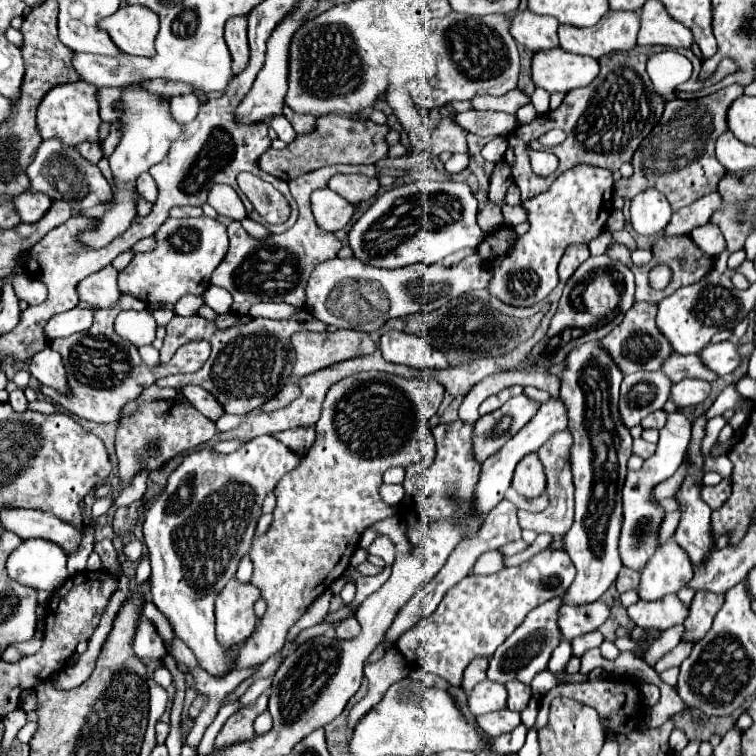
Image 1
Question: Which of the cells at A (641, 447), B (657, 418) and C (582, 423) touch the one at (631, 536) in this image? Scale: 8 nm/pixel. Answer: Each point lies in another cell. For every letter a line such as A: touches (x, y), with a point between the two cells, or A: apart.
A: touches (652, 453)
B: touches (665, 422)
C: touches (619, 537)

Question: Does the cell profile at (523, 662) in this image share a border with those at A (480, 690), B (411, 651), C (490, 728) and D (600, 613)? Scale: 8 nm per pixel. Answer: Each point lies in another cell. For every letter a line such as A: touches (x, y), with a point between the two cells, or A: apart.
A: touches (496, 681)
B: touches (523, 620)
C: apart
D: touches (558, 623)

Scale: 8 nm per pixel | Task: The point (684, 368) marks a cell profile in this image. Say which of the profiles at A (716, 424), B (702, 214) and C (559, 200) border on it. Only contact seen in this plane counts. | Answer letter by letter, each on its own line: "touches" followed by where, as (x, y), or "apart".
A: apart
B: apart
C: apart

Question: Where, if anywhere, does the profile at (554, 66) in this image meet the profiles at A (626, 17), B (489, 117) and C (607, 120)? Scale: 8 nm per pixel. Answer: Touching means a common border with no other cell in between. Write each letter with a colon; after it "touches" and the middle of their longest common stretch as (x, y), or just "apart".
A: touches (577, 53)
B: apart
C: touches (589, 82)

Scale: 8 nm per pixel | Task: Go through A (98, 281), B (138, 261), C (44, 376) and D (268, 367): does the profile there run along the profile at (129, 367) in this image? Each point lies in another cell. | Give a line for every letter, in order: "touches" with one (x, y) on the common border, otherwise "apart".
A: touches (111, 307)
B: touches (136, 298)
C: touches (64, 370)
D: touches (176, 351)

